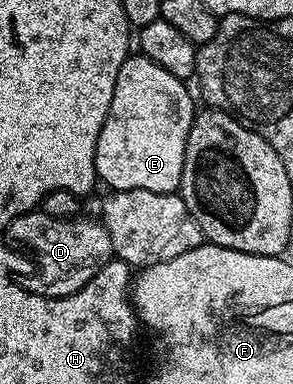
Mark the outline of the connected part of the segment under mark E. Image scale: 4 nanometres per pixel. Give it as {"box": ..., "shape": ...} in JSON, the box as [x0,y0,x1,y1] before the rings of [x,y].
{"box":[96,55,196,193],"shape":[[[141,55],[127,56],[126,62],[120,67],[120,75],[116,75],[116,91],[112,91],[112,107],[108,107],[108,119],[104,119],[104,127],[100,127],[100,139],[96,139],[96,171],[99,182],[110,191],[132,191],[133,189],[143,189],[144,191],[156,191],[157,193],[178,193],[182,184],[182,172],[184,171],[184,151],[186,150],[186,140],[188,131],[194,122],[196,106],[190,98],[187,82],[176,79],[176,75],[168,75],[164,67],[156,67],[152,59]]]}

